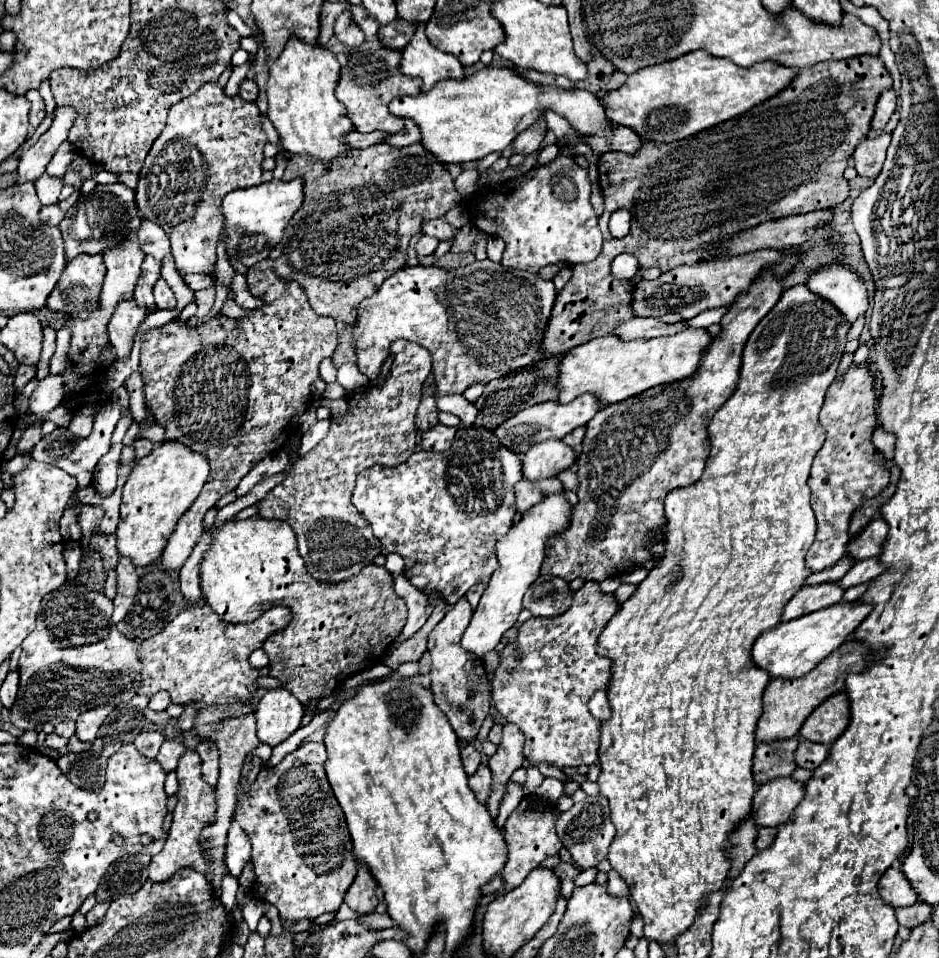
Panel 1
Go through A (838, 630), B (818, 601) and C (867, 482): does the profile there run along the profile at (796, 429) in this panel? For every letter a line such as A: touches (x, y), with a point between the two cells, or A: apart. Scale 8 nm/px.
A: touches (753, 647)
B: touches (790, 599)
C: touches (809, 475)

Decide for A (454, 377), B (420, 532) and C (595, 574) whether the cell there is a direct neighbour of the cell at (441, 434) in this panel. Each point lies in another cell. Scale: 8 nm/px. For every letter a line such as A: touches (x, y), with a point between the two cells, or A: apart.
A: apart
B: touches (445, 449)
C: apart

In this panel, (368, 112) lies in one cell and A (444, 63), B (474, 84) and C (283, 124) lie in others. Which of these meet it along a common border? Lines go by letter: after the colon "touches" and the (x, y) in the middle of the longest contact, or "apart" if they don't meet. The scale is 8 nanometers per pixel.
A: touches (399, 65)
B: touches (397, 97)
C: touches (340, 101)

